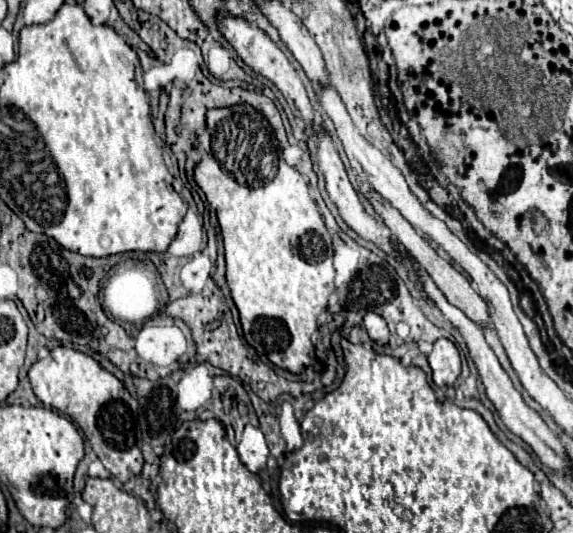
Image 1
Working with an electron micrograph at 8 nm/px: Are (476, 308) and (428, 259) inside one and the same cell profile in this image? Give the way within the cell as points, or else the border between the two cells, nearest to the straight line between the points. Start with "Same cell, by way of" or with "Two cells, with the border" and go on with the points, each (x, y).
Same cell, by way of (452, 284)

